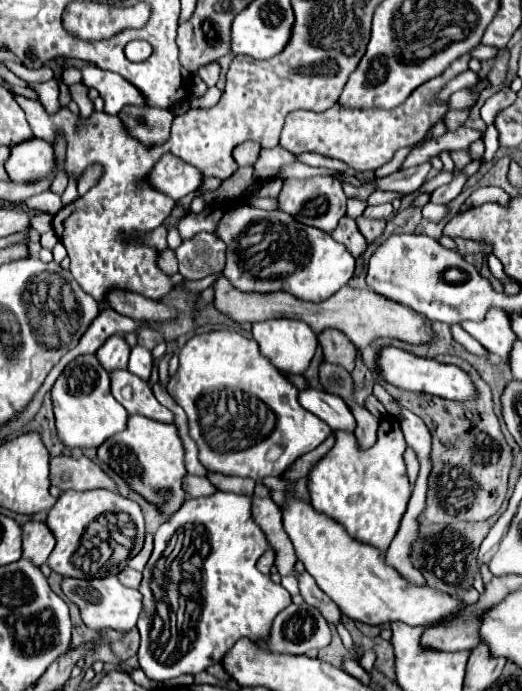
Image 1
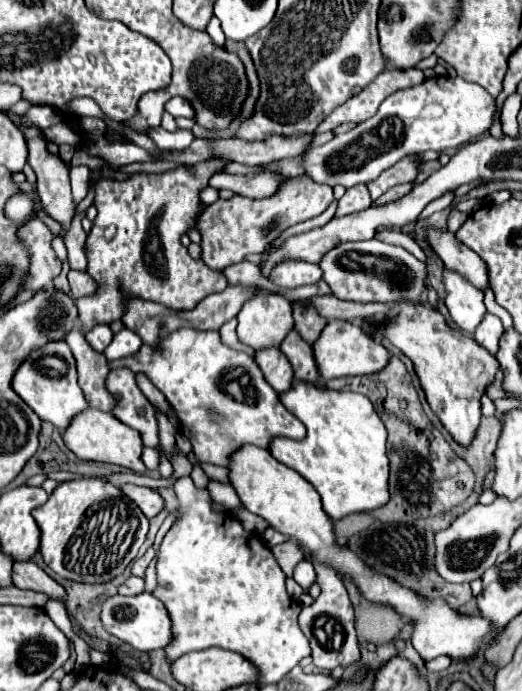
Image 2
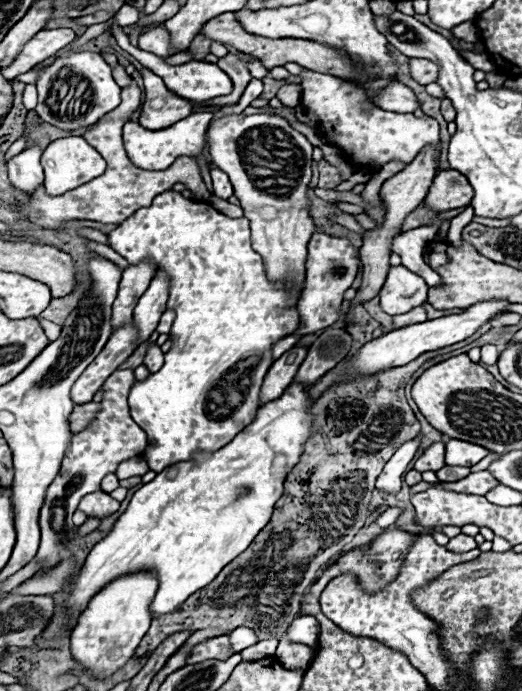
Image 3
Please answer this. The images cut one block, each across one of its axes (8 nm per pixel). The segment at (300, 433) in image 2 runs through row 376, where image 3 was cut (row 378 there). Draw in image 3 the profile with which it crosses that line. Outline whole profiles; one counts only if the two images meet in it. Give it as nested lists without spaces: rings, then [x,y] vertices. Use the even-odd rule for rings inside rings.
[[[174,190],[156,196],[150,208],[140,208],[126,218],[108,234],[108,246],[130,264],[148,258],[170,276],[168,310],[176,314],[170,330],[172,348],[164,356],[164,366],[150,374],[146,382],[136,382],[128,396],[130,416],[148,434],[144,460],[150,470],[162,472],[166,466],[190,460],[190,454],[196,450],[214,452],[222,448],[256,418],[262,406],[262,380],[274,362],[270,348],[298,328],[298,290],[266,278],[266,266],[262,256],[252,248],[250,222],[246,218],[228,218],[210,204],[188,200]],[[252,356],[256,356],[258,362],[244,362]]]

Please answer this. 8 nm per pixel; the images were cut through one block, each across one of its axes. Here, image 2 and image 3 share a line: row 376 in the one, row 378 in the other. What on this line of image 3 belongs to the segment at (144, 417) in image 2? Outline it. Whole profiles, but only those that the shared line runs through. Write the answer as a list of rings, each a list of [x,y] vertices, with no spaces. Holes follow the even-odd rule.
[[[116,370],[108,380],[102,384],[102,400],[96,418],[84,428],[82,432],[74,434],[68,452],[60,464],[60,470],[52,484],[46,490],[46,498],[40,510],[40,528],[42,528],[42,542],[36,558],[44,560],[42,570],[56,566],[60,560],[70,556],[68,546],[76,538],[76,526],[72,524],[72,514],[82,496],[100,490],[100,482],[106,474],[114,474],[118,464],[136,456],[142,456],[146,448],[146,432],[130,418],[128,414],[128,394],[134,386],[134,372],[132,370]]]

